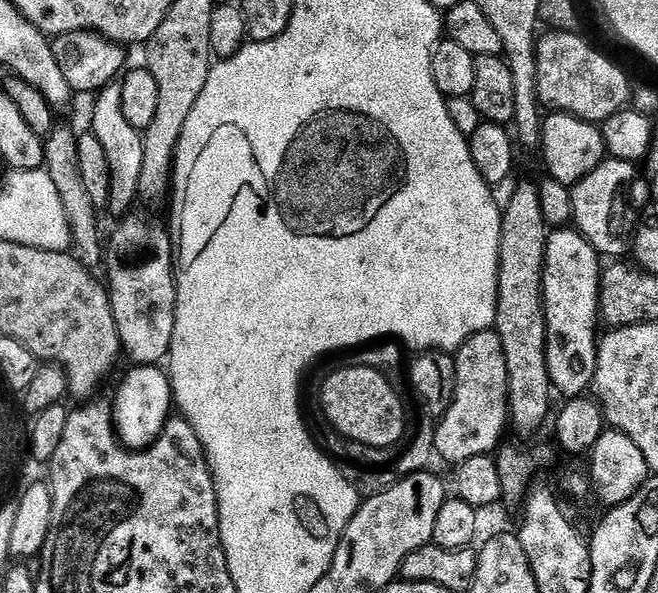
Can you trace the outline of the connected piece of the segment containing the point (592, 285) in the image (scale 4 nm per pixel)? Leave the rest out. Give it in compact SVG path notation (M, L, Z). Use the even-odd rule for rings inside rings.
M575 227L560 228L549 231L548 245L544 251L544 326L546 329L546 343L544 345L544 357L548 363L548 377L552 379L552 387L557 393L560 392L564 398L575 398L583 396L592 388L592 379L596 373L596 349L598 347L598 331L596 332L596 324L598 325L598 317L600 315L600 277L602 275L602 257L600 253L594 250L594 246L590 246L588 239L579 232Z

